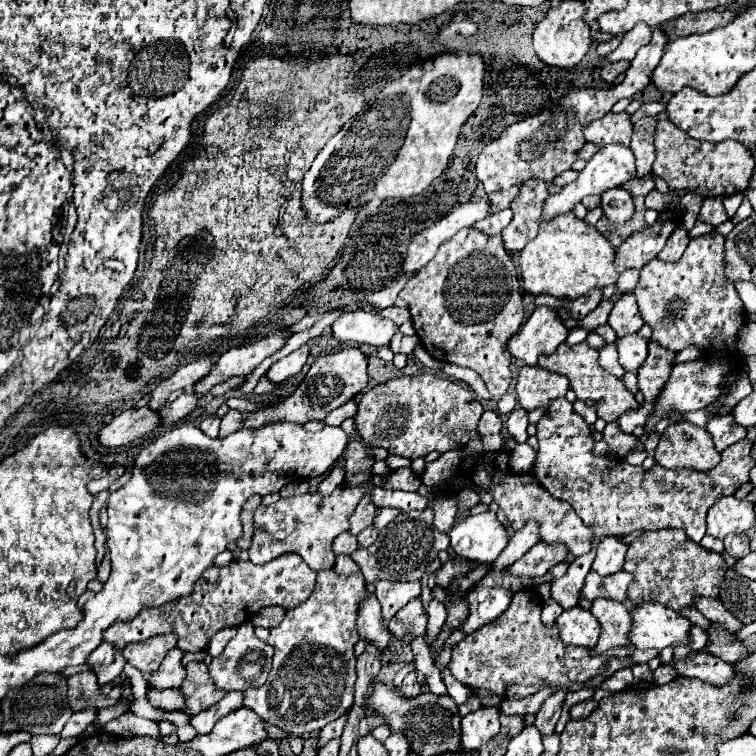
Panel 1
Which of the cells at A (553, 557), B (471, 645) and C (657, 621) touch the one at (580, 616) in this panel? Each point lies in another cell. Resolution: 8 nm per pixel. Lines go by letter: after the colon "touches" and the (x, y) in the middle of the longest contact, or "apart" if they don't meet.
A: apart
B: touches (568, 644)
C: apart

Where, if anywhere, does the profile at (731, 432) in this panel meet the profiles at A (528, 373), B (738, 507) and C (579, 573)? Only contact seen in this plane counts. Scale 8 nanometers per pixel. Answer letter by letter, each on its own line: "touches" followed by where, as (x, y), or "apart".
A: apart
B: apart
C: touches (732, 444)

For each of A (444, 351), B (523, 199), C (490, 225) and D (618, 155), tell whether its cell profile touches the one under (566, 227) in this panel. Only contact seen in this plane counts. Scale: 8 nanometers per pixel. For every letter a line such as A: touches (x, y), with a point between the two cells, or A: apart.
A: touches (519, 277)
B: touches (532, 238)
C: apart
D: touches (556, 216)

